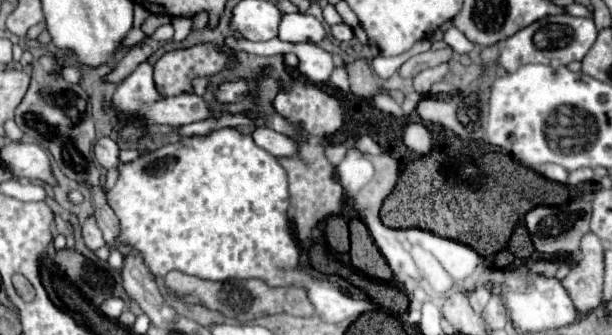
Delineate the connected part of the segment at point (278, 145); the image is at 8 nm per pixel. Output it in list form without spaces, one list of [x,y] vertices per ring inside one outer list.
[[[257,126],[253,132],[251,132],[251,138],[257,146],[261,146],[263,150],[267,150],[269,154],[273,156],[291,156],[297,152],[297,146],[291,138],[271,130],[271,128],[263,128],[263,126]]]

